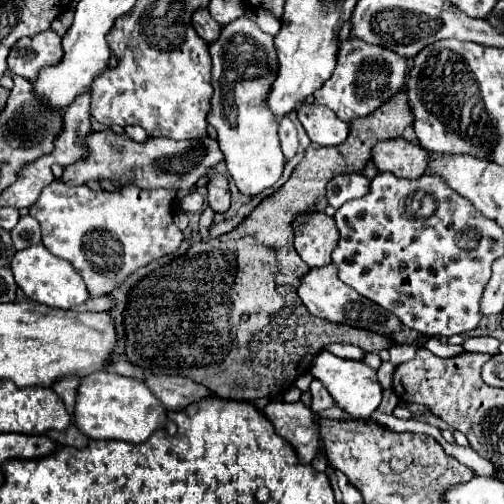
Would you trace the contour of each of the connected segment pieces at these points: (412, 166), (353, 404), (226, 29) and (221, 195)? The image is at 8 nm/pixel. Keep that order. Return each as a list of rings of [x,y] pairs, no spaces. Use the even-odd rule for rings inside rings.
[[[403,137],[381,141],[371,153],[371,161],[375,163],[377,171],[389,171],[405,179],[417,179],[425,173],[425,157],[425,149],[405,141]]]
[[[321,351],[321,355],[317,355],[317,361],[313,361],[311,375],[317,377],[327,387],[327,391],[333,395],[333,399],[339,403],[339,407],[343,411],[347,411],[353,419],[369,419],[371,413],[381,403],[383,387],[379,385],[377,371],[371,369],[365,361],[341,359],[337,355],[331,355],[329,351]]]
[[[239,17],[223,25],[219,39],[209,43],[213,59],[213,97],[209,123],[217,131],[217,143],[225,153],[227,169],[243,195],[257,195],[271,187],[283,173],[285,155],[279,147],[277,121],[265,109],[265,93],[277,73],[277,55],[273,53],[273,37],[263,33],[253,17]]]
[[[209,169],[209,183],[207,183],[207,201],[209,207],[217,213],[223,213],[229,209],[231,193],[229,193],[229,183],[227,179],[217,173],[215,169]]]

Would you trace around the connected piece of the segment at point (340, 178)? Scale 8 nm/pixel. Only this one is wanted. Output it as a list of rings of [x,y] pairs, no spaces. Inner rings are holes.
[[[345,173],[345,175],[335,175],[327,183],[327,203],[331,207],[341,207],[345,201],[363,197],[369,191],[369,179],[361,173]]]

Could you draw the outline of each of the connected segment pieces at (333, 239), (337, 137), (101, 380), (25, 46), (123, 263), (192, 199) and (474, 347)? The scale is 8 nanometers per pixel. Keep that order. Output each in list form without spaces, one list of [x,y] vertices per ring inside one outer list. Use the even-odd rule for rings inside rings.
[[[299,213],[293,219],[295,249],[309,267],[331,263],[331,251],[337,245],[337,227],[333,217],[325,213]]]
[[[317,103],[301,105],[297,117],[303,123],[309,139],[321,147],[341,145],[347,139],[349,125],[345,125],[331,109],[325,109]]]
[[[107,369],[95,371],[81,379],[73,419],[77,429],[89,439],[123,439],[129,443],[143,443],[155,429],[165,427],[167,433],[177,431],[177,427],[167,419],[167,411],[161,403],[157,403],[155,395],[143,381],[123,377]]]
[[[55,31],[39,33],[31,39],[21,39],[13,45],[7,63],[9,71],[25,79],[37,77],[39,69],[45,65],[55,65],[61,59],[61,37]]]
[[[55,179],[41,191],[37,203],[29,207],[29,215],[41,225],[43,245],[53,255],[71,261],[91,297],[101,297],[139,267],[173,253],[181,245],[183,233],[175,227],[171,209],[175,197],[177,193],[169,189],[149,191],[131,185],[115,193],[95,193],[87,185],[71,187]]]
[[[197,191],[187,193],[187,195],[183,195],[183,199],[181,199],[181,209],[183,209],[183,211],[195,213],[195,211],[201,211],[203,205],[205,205],[205,199],[203,199],[203,195],[197,193]]]
[[[469,337],[463,341],[465,351],[473,351],[473,353],[489,353],[495,355],[499,353],[499,341],[495,337]]]

